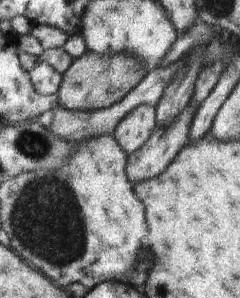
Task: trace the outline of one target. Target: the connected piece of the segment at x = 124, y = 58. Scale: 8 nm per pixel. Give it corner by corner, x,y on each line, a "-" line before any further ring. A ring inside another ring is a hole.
86,51
73,59
68,70
64,72
57,96
58,104
73,111
93,111
111,107
120,102
145,76
147,66
140,57
122,51
115,55
95,55

